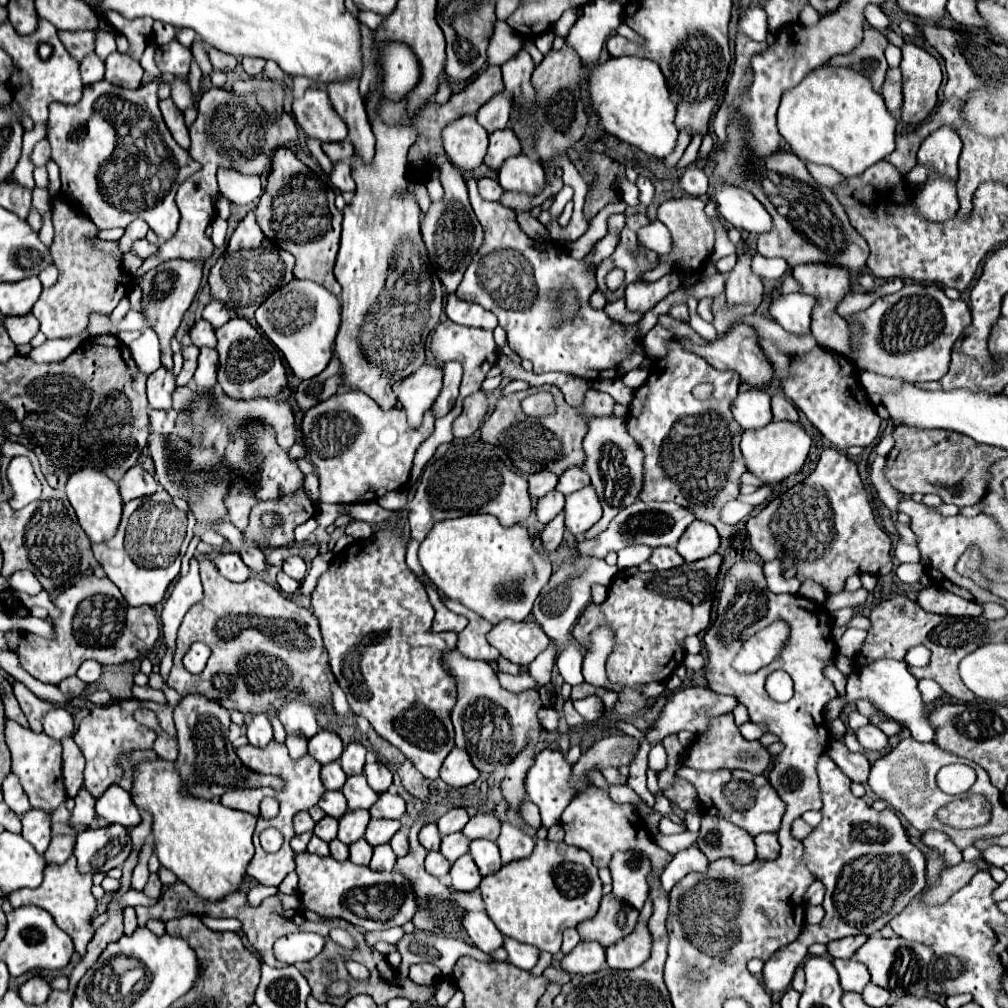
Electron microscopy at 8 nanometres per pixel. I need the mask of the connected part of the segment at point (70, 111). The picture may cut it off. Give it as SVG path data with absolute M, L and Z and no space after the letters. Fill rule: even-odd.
M161 75L159 81L151 81L147 85L141 85L135 91L121 89L117 85L111 85L109 81L97 81L93 85L85 87L85 95L77 105L63 105L53 103L49 107L49 121L47 121L47 141L51 143L51 159L61 169L61 195L77 209L89 215L91 221L99 229L125 229L131 221L143 219L161 241L167 241L175 235L177 223L179 223L179 209L175 203L177 187L199 169L199 163L191 159L191 155L181 149L175 139L171 137L169 129L163 123L161 111L159 111L159 85L173 81L171 75ZM139 123L151 123L151 155L137 155L137 165L133 161L133 155L113 155L115 147L125 149L123 137L135 133L135 141L141 141L139 135L147 135L145 127Z

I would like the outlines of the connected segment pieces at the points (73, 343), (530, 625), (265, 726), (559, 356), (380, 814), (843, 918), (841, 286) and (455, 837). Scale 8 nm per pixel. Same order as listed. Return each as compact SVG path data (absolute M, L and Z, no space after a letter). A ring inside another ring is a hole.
M81 331L79 335L73 335L71 339L53 339L53 341L45 341L41 347L31 349L31 353L27 355L29 359L37 361L37 363L49 363L49 361L61 361L67 359L85 339L89 339L89 331Z
M509 619L493 625L487 639L505 659L521 667L529 665L551 643L535 621L517 623Z
M253 715L253 721L247 725L247 739L255 747L265 747L273 739L273 729L267 715Z
M467 179L467 191L471 207L479 223L483 225L485 243L465 271L465 277L455 291L457 297L463 301L479 303L485 309L493 311L499 319L499 325L507 331L509 347L521 359L529 359L535 373L563 371L575 377L595 381L607 373L609 379L621 379L625 373L639 369L645 359L639 325L625 325L613 321L603 309L599 311L589 305L589 297L597 289L595 267L585 263L583 259L573 259L569 251L561 249L553 241L545 243L543 247L541 243L527 237L515 221L515 211L501 205L499 201L485 201L477 191L475 179ZM501 251L503 259L497 259L497 253ZM481 259L489 259L491 263L481 263ZM565 281L571 281L577 289L581 309L571 323L563 327L553 327L555 305L549 299L549 293L559 289Z
M385 791L379 795L377 803L369 809L371 817L377 819L401 819L401 815L405 813L405 801L391 791Z
M827 753L821 755L817 763L819 783L823 791L823 821L813 829L813 833L803 841L805 845L805 859L807 867L813 871L813 875L823 881L825 885L825 917L821 925L803 927L803 937L797 937L797 941L781 947L763 969L763 981L769 991L783 991L791 979L795 969L803 963L807 957L807 947L813 943L829 943L835 939L843 939L849 935L873 935L875 931L883 929L895 915L903 911L903 907L925 887L925 857L909 839L907 833L899 821L899 817L891 811L875 811L871 809L863 799L855 797L851 793L851 781L841 773L841 769L829 759Z
M809 263L809 265L797 265L793 269L793 277L801 285L799 293L813 295L813 299L815 299L815 307L811 311L811 334L817 343L823 349L839 353L839 355L849 353L849 327L837 313L837 305L849 295L849 287L851 287L849 273L841 267Z
M453 833L443 837L441 841L441 853L453 863L457 861L461 855L469 853L469 839L465 839L463 833Z

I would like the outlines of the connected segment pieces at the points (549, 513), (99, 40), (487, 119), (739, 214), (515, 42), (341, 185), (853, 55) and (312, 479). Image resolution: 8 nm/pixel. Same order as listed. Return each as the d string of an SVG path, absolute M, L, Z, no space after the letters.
M549 491L549 495L541 497L537 501L537 507L535 507L535 513L537 513L537 519L541 523L549 523L553 519L553 515L559 515L565 507L565 495L561 495L559 491Z
M97 31L97 37L95 37L95 53L101 59L105 59L113 51L115 51L115 33L113 31Z
M503 93L495 95L489 103L485 103L479 113L477 113L477 123L487 131L499 131L505 129L509 123L509 113L511 113L511 99L507 99Z
M725 183L717 185L715 193L717 211L723 219L727 219L735 229L743 229L751 235L769 233L773 229L773 219L765 211L765 207L745 189L729 187Z
M497 21L487 47L487 65L503 65L521 49L521 37L505 21Z
M347 161L335 163L329 179L331 179L331 183L333 183L337 189L341 189L341 191L351 191L351 193L355 191L355 181L353 181L353 177L351 177L351 167L349 167Z
M865 27L863 43L847 55L833 57L831 63L853 67L861 75L869 77L873 81L873 87L879 91L883 87L885 75L887 75L887 61L885 61L885 55L883 55L887 43L889 41L881 31L875 31L873 27Z
M309 475L309 477L305 477L305 493L307 493L307 497L309 497L309 501L311 503L319 503L321 499L319 499L319 479L315 477L315 475Z

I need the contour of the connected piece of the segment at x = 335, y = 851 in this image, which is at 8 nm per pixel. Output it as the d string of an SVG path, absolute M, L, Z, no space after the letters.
M333 839L329 843L329 849L331 849L331 857L335 857L337 861L345 861L349 857L349 847L345 843L341 843L339 839Z

